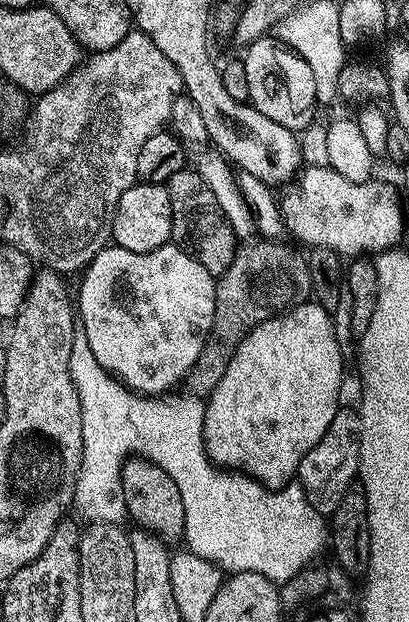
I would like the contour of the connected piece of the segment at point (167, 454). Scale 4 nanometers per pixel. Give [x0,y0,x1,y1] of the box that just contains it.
[69,336,329,584]

